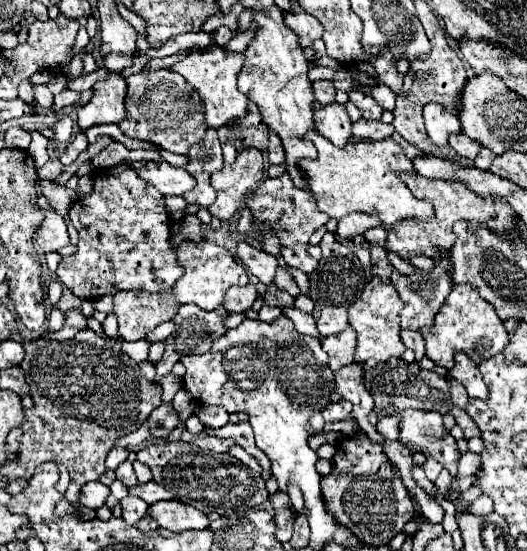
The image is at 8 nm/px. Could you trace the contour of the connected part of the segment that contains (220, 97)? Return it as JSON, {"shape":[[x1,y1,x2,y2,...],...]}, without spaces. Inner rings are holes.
{"shape":[[208,45,202,51,190,51,182,61,174,63,170,67,170,71,180,73,194,87,194,91,198,91,198,95,204,103,204,121,206,121,206,125,218,129,224,123,246,115,248,99,236,87,236,75,240,73,240,67,244,67,244,55,242,53,226,55,222,47,218,47,218,45,210,47]]}

